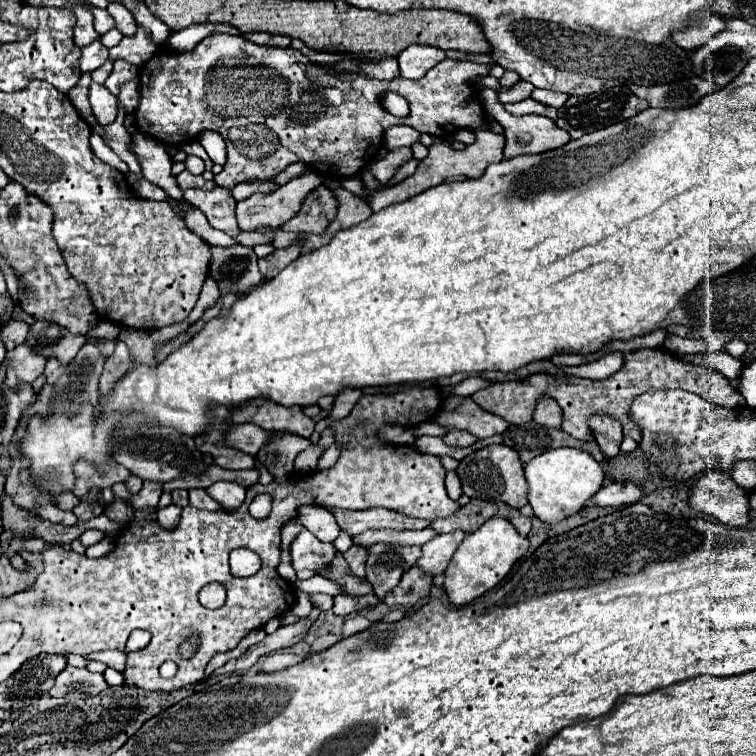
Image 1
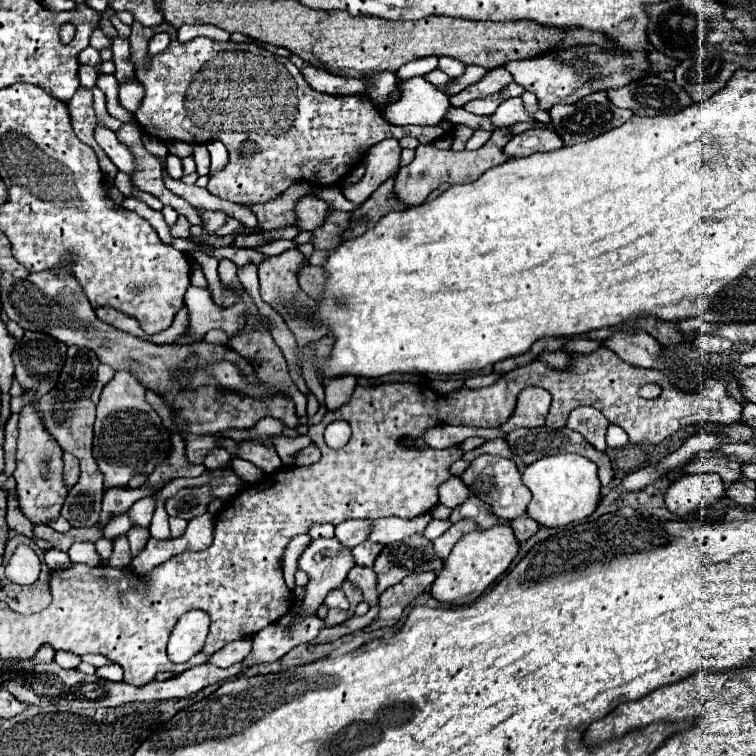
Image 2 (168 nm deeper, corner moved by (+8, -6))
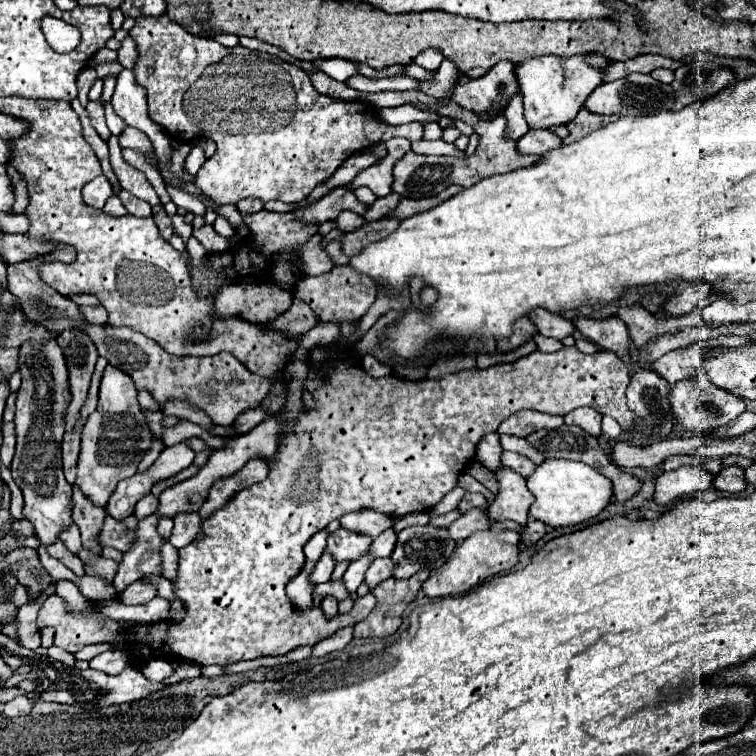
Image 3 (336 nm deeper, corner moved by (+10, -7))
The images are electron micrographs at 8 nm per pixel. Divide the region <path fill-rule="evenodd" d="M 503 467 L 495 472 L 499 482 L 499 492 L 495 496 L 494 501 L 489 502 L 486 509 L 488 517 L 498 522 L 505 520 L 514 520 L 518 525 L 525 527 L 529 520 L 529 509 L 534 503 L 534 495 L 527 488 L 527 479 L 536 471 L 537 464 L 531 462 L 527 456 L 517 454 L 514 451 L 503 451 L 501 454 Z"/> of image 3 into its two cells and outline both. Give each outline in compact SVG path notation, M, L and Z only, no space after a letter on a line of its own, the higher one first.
M503 451L501 454L503 467L513 470L517 474L521 474L523 478L529 478L536 471L537 464L531 462L527 456L517 454L514 451Z
M506 467L496 471L494 475L499 482L499 492L486 507L488 517L498 522L514 520L525 527L529 520L530 506L535 500L527 488L527 478Z

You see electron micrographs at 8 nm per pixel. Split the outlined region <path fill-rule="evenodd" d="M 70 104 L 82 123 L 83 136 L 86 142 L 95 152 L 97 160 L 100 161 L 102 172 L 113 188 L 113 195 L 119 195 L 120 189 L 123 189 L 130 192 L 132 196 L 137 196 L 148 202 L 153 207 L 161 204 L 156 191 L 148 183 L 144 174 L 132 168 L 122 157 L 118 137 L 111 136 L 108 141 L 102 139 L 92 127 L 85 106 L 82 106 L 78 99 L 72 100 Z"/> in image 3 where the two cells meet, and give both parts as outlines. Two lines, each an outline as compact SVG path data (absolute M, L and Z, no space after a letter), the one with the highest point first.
M78 99L72 100L70 104L72 105L74 112L76 112L77 118L79 118L82 123L83 136L86 139L86 142L90 144L92 151L95 152L97 160L100 161L102 172L113 188L113 195L119 195L121 186L116 174L113 172L112 165L109 160L109 148L107 141L102 139L102 137L97 134L96 130L94 130L94 127L92 127L90 117L85 106L82 106Z
M111 136L107 141L107 145L109 148L109 160L113 172L118 178L121 189L130 192L132 196L141 198L141 200L148 202L148 204L151 204L153 207L154 205L161 204L156 191L154 191L154 188L148 183L148 179L144 177L144 174L132 168L132 166L124 160L118 141L118 137Z

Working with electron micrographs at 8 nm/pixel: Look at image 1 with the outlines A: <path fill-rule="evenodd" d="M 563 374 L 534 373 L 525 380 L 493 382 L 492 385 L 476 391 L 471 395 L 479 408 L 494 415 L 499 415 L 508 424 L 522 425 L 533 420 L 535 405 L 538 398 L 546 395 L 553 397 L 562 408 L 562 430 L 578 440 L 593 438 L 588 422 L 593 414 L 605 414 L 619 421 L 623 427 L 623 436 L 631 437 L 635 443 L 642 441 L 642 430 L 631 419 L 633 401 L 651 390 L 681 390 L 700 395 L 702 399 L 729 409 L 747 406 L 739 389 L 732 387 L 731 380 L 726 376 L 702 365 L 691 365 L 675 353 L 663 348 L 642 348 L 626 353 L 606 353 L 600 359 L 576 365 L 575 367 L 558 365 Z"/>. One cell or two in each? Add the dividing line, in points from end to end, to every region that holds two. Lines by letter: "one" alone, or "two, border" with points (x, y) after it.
A: two, border (623, 354), (621, 366), (602, 379), (563, 374)

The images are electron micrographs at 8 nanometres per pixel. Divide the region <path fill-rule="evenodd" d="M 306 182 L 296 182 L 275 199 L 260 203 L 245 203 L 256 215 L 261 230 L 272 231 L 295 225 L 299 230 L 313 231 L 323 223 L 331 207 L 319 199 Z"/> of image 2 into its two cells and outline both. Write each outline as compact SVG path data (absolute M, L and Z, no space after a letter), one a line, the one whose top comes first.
M296 182L288 190L275 199L260 203L245 203L246 207L256 215L261 230L272 231L294 225L295 200L299 196L313 194L314 189L306 182Z
M314 193L299 196L295 200L294 213L295 222L294 225L299 230L313 231L313 228L323 223L326 212L331 207L319 199Z

